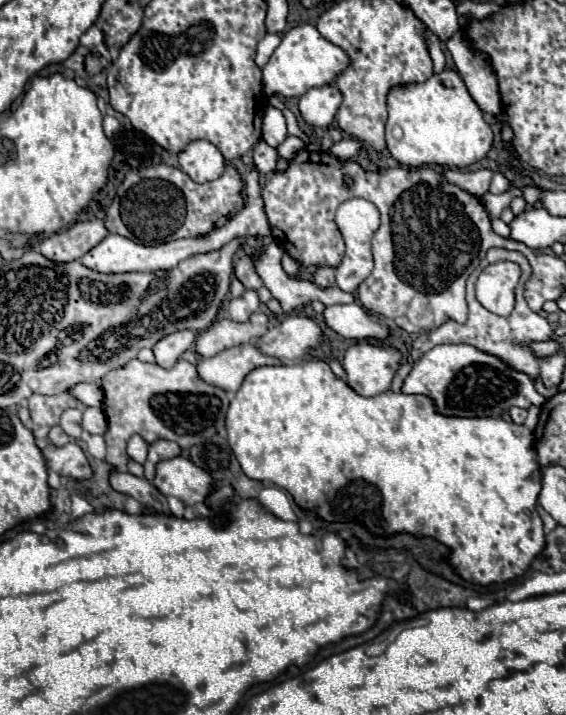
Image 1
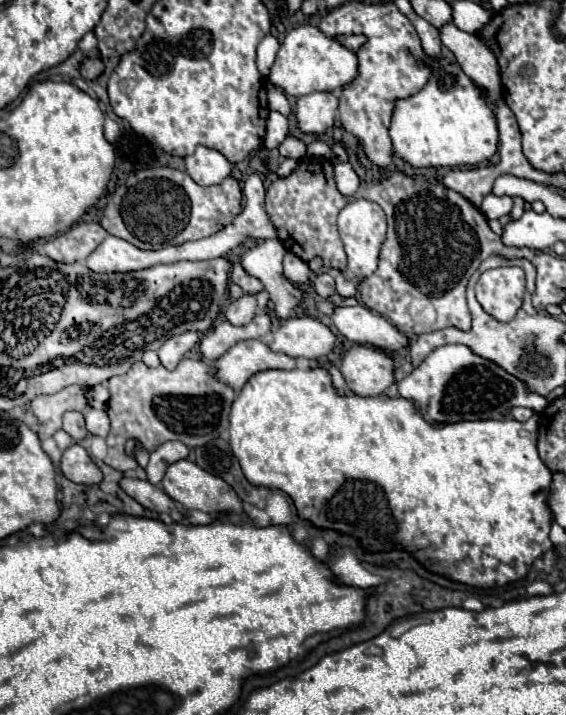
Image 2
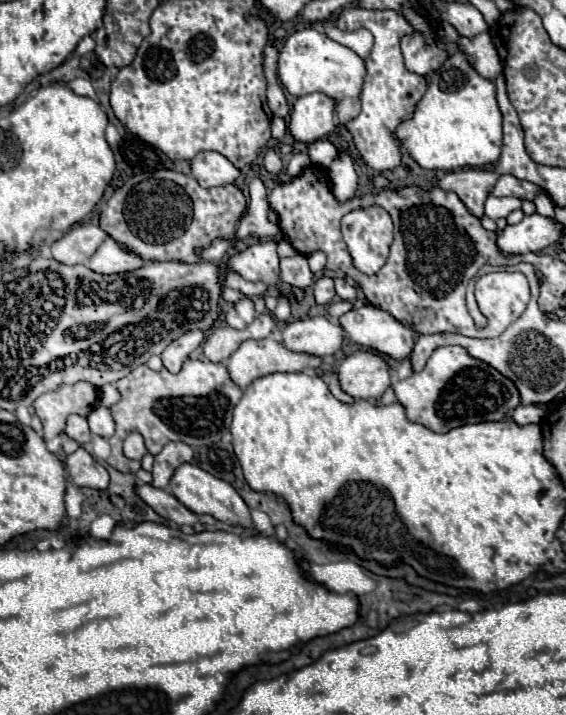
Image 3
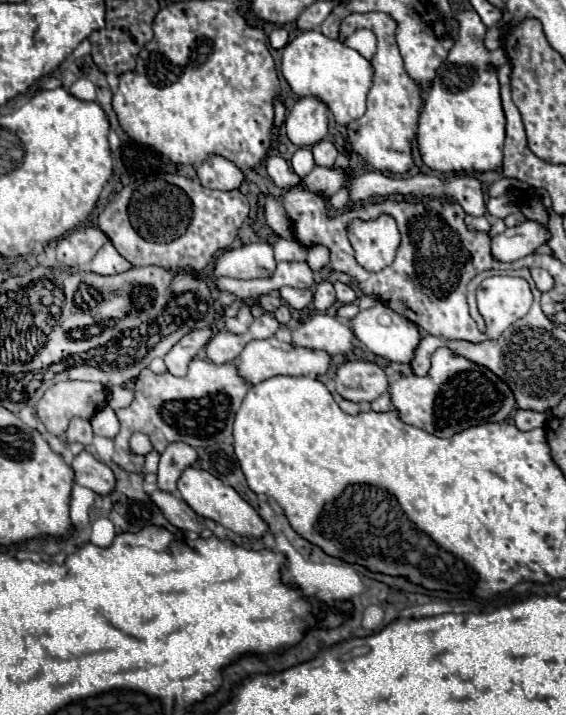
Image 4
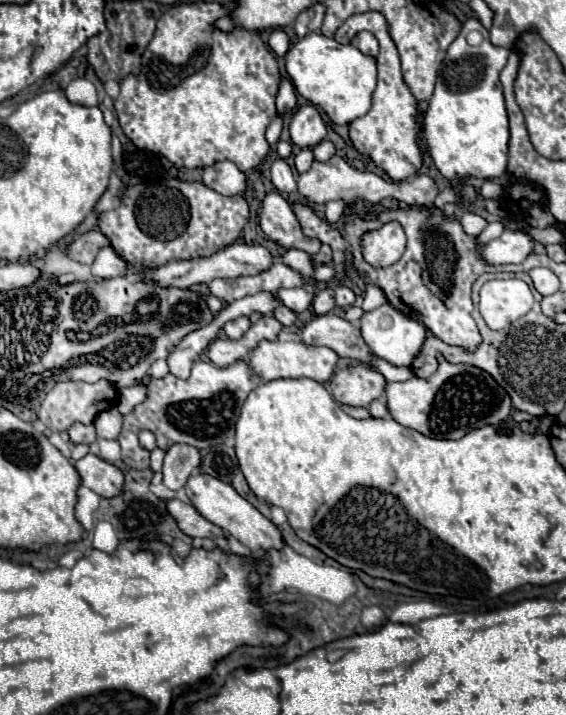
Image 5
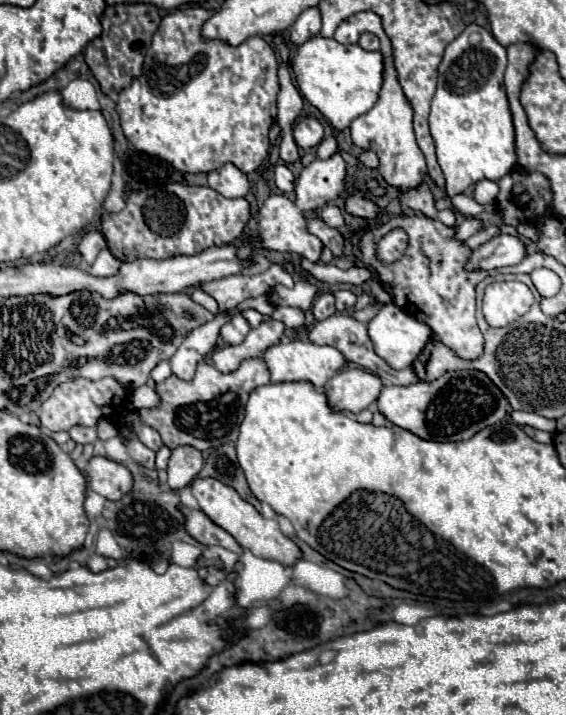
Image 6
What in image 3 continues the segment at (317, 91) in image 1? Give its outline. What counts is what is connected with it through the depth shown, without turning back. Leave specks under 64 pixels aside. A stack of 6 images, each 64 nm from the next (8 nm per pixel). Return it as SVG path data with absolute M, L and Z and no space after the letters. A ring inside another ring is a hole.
M326 94L300 96L292 106L290 132L300 142L314 142L336 130L334 124L334 98Z

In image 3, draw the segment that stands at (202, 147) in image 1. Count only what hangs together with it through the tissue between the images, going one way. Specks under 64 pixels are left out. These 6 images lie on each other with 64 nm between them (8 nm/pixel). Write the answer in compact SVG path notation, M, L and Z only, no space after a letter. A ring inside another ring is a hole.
M198 152L194 160L190 160L190 168L202 188L226 186L240 176L240 170L218 152Z

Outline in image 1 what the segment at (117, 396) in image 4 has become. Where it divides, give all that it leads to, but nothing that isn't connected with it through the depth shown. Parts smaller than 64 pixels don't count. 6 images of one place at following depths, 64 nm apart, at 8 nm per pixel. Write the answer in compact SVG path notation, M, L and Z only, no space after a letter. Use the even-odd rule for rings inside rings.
M98 382L74 384L72 388L68 388L68 392L86 406L102 406L102 388Z

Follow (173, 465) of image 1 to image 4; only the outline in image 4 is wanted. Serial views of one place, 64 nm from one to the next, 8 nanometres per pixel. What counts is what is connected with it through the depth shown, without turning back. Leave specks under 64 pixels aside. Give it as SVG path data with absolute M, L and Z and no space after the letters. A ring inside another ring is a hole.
M186 468L182 472L182 476L178 478L178 492L182 496L182 500L200 516L210 518L220 522L224 528L232 530L238 536L248 536L248 538L262 538L264 532L268 530L268 524L258 516L258 512L238 496L238 492L232 486L226 486L222 480L218 480L216 476L210 476L210 472L200 470L200 468Z

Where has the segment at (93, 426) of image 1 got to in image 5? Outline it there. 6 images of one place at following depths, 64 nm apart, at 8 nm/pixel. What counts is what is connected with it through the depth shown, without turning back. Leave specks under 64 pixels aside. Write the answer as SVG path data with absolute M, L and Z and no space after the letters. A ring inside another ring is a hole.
M116 408L100 412L94 420L94 428L98 438L118 438L122 430L122 414Z

